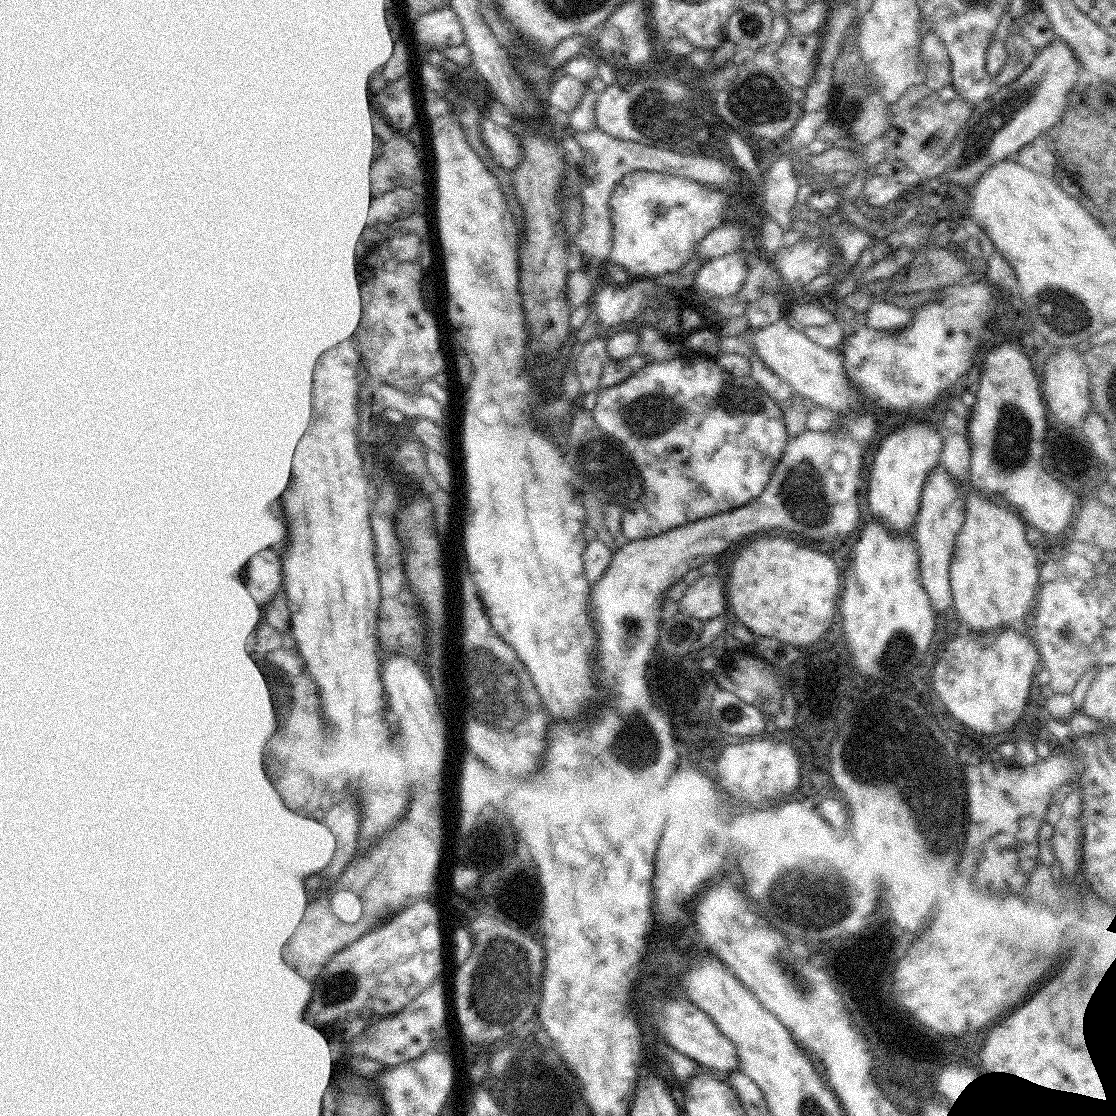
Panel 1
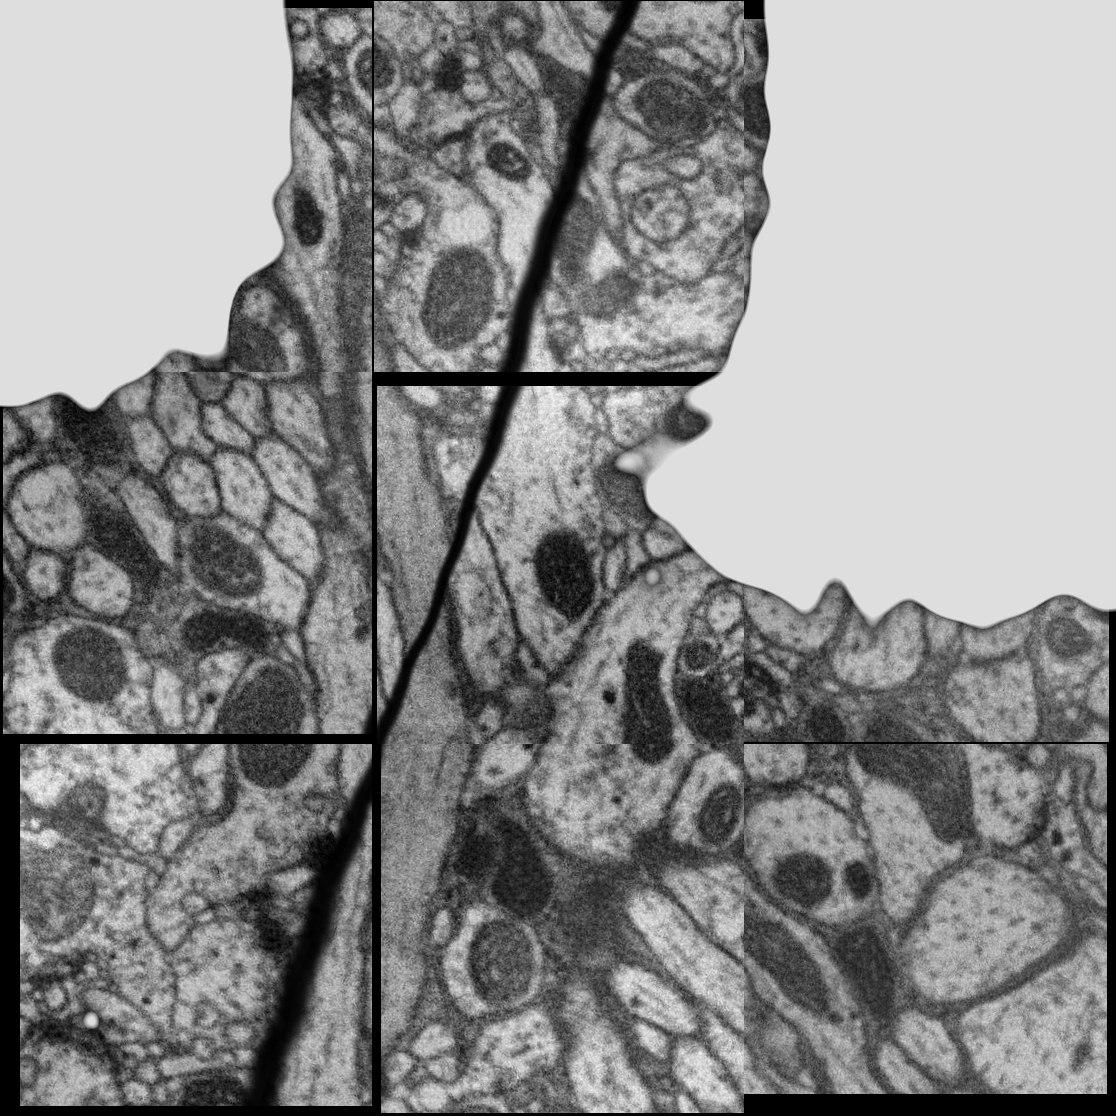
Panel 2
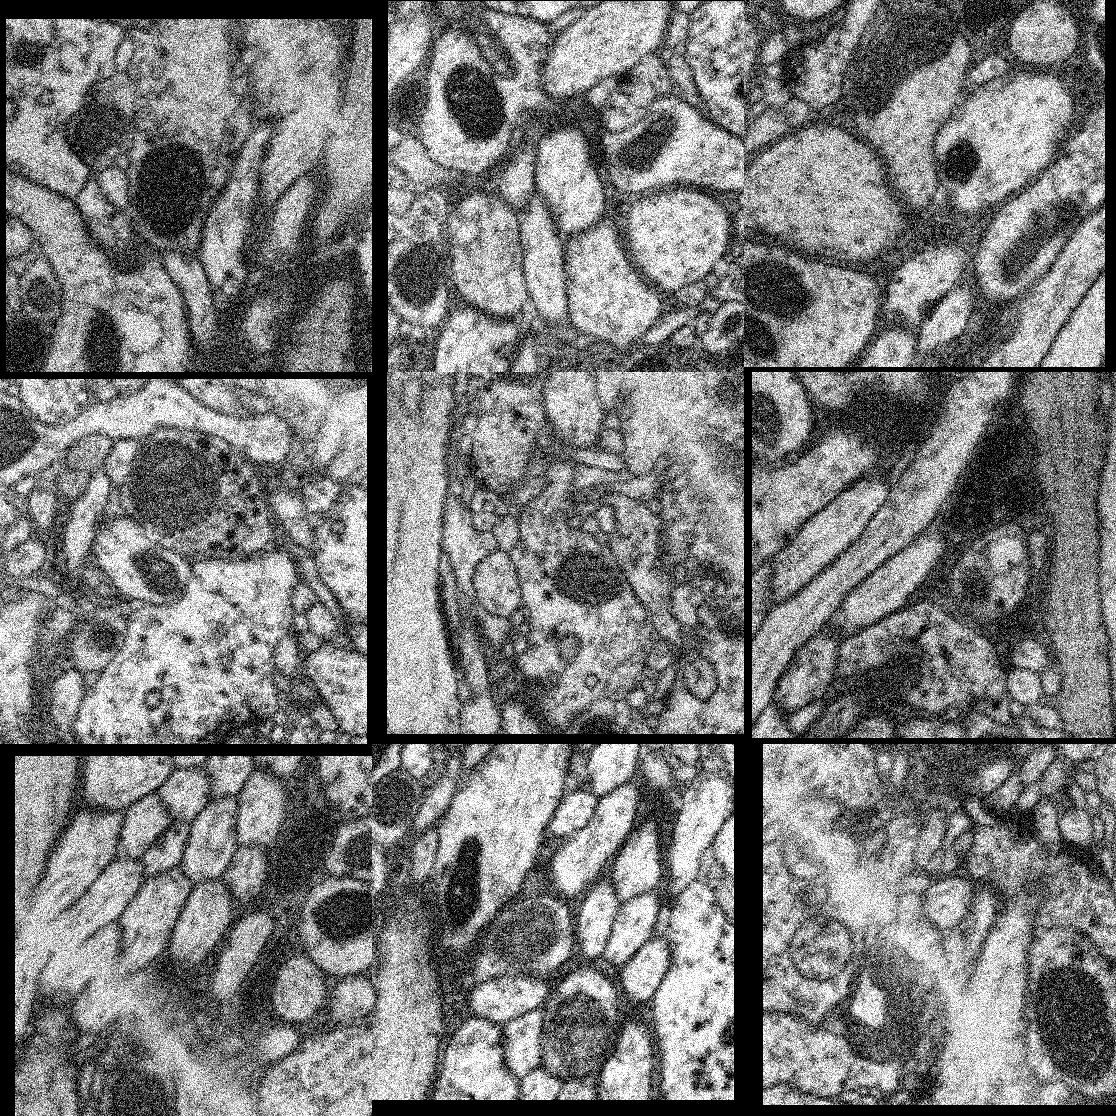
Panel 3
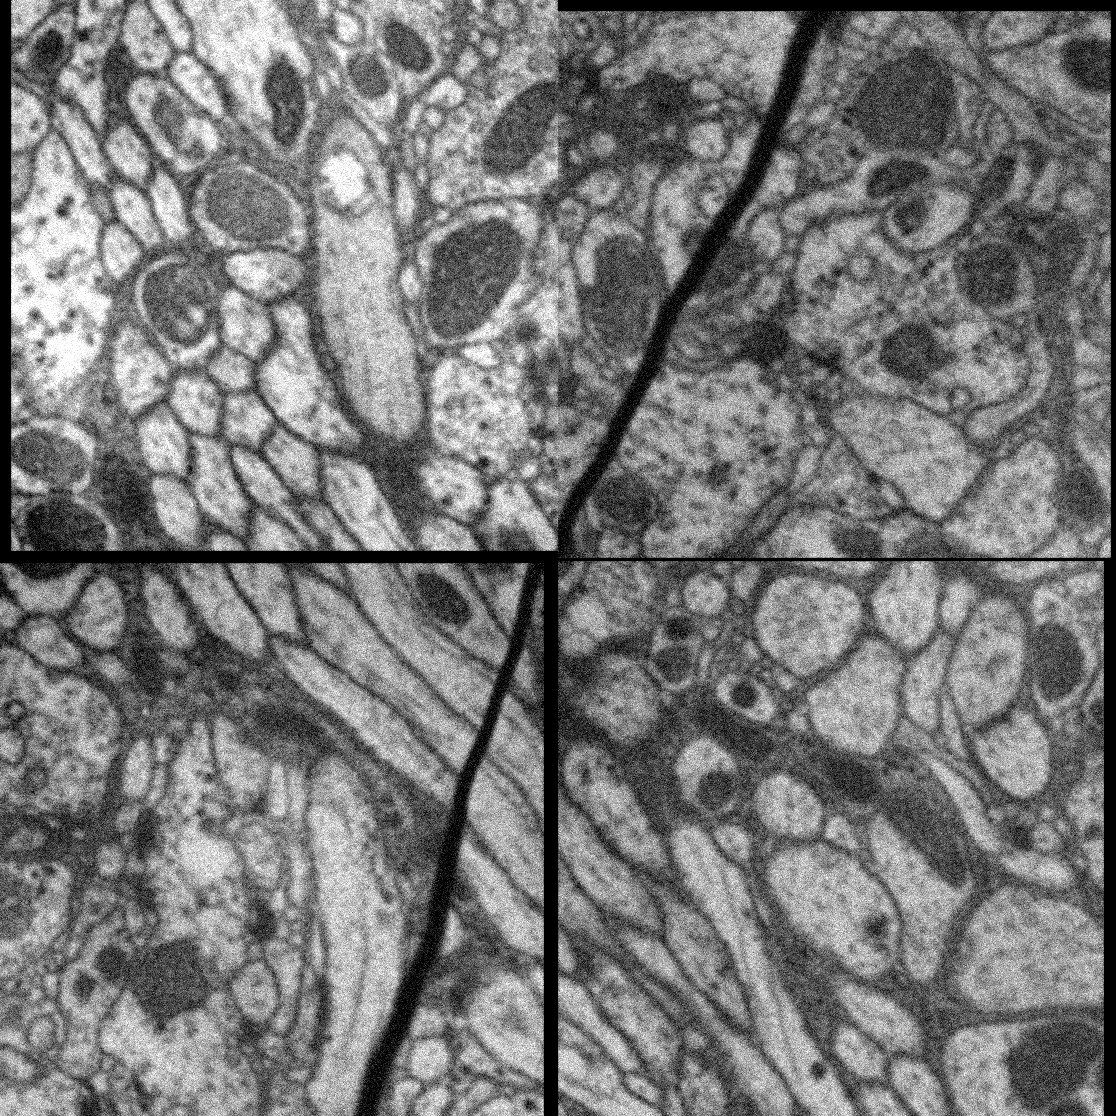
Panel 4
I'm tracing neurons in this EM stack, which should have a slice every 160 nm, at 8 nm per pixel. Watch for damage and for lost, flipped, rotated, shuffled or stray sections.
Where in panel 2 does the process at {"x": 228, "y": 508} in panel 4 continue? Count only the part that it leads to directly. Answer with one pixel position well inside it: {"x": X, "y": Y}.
{"x": 176, "y": 411}

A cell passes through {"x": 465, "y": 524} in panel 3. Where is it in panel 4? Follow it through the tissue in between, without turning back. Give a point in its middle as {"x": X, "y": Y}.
{"x": 285, "y": 958}

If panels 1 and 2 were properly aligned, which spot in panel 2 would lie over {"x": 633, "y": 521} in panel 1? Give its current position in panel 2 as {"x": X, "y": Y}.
{"x": 650, "y": 531}

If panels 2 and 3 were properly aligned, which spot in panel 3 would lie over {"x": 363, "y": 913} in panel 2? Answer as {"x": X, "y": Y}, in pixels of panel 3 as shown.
{"x": 1111, "y": 550}

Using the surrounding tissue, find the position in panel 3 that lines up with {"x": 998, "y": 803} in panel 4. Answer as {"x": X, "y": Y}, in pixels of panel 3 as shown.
{"x": 825, "y": 47}

